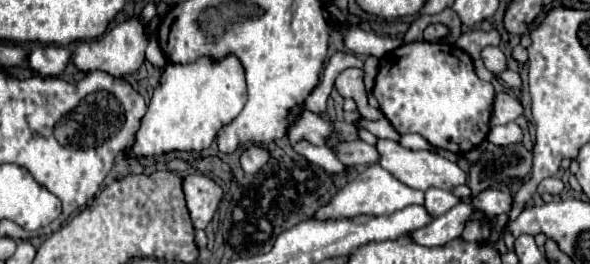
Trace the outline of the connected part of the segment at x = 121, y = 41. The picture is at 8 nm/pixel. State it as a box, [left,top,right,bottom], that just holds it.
[71,17,147,77]

